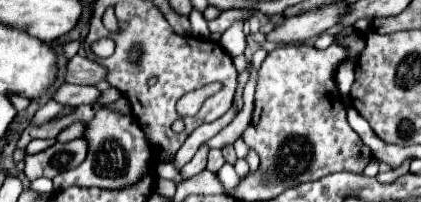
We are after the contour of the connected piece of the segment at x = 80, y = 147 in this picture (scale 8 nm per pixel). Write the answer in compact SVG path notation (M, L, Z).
M74 139L70 143L56 143L52 147L48 147L46 151L28 155L24 159L24 163L26 163L24 175L30 181L34 181L38 177L54 179L58 173L80 165L86 157L86 151L88 151L88 145L84 139Z

